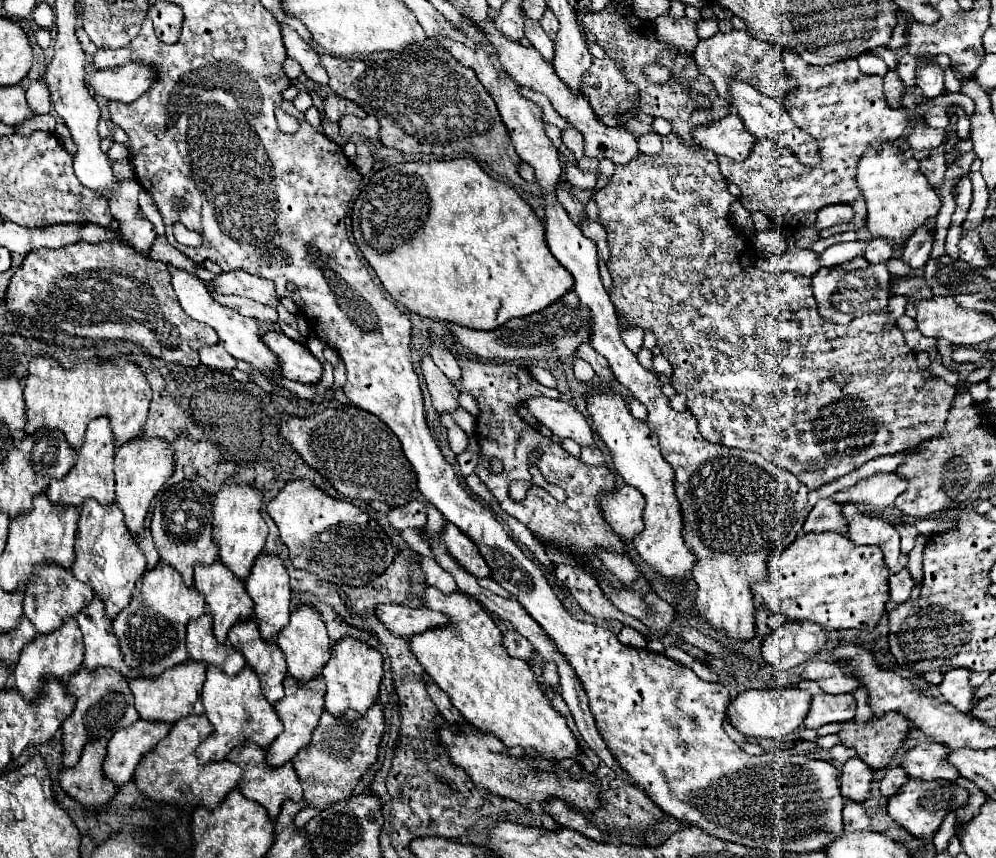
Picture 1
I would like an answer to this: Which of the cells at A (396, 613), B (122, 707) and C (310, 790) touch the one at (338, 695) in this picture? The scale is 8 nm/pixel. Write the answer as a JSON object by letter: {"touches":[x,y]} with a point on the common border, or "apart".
{"A":"apart","B":"apart","C":{"touches":[351,709]}}

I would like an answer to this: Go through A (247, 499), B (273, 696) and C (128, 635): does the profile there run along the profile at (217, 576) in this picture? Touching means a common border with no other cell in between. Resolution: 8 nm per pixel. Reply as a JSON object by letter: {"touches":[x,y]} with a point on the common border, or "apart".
{"A":{"touches":[230,571]},"B":{"touches":[233,626]},"C":{"touches":[202,597]}}

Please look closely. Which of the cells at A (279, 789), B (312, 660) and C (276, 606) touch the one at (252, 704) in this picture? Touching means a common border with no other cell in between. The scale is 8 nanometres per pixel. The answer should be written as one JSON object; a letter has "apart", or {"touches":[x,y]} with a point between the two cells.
{"A":{"touches":[244,742]},"B":"apart","C":"apart"}

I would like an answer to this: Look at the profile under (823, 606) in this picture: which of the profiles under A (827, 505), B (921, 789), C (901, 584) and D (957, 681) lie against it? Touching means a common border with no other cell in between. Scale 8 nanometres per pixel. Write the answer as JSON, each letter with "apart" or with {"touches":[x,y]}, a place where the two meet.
{"A":{"touches":[824,531]},"B":"apart","C":{"touches":[888,588]},"D":"apart"}

